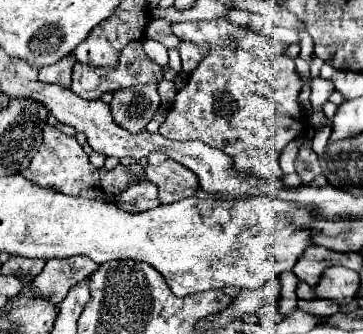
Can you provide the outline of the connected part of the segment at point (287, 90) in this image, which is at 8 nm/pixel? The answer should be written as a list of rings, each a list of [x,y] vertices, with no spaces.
[[[226,18],[204,21],[186,21],[172,26],[174,34],[180,40],[190,40],[198,46],[210,46],[210,52],[202,58],[196,70],[190,74],[186,86],[178,90],[176,100],[160,126],[160,134],[170,140],[202,140],[204,144],[234,156],[234,164],[238,164],[240,172],[250,172],[250,176],[262,178],[282,178],[282,170],[278,158],[284,146],[294,140],[302,128],[302,114],[296,104],[302,80],[296,80],[294,60],[286,58],[284,46],[272,42],[270,38],[252,32],[248,28],[236,26]]]

